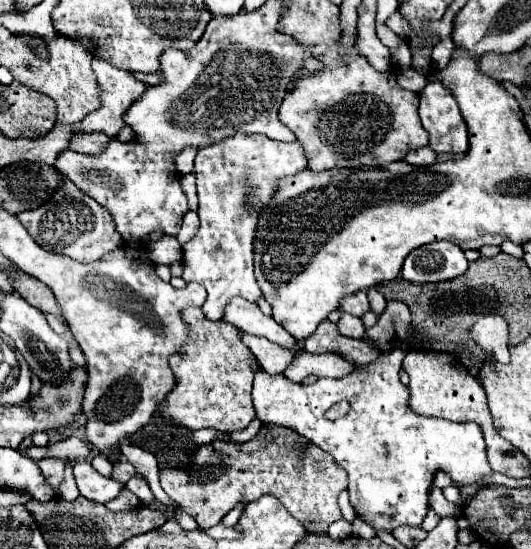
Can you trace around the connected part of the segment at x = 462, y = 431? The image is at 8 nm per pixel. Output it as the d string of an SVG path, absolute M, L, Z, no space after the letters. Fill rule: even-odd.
M395 348L391 352L383 352L375 362L363 366L361 370L353 370L349 376L343 378L319 378L313 384L293 384L285 376L271 376L257 364L255 380L253 380L253 406L257 418L263 424L277 424L295 430L297 434L305 436L321 450L329 452L337 464L341 464L351 482L351 506L355 514L365 520L375 530L393 532L399 526L421 526L427 510L429 510L429 488L433 482L435 472L444 472L460 487L466 485L487 486L483 480L493 470L487 462L485 454L485 440L481 426L477 422L451 422L443 418L427 418L419 416L409 406L409 388L401 384L399 370L407 350ZM347 400L351 410L345 418L335 422L327 420L323 414L335 402Z

